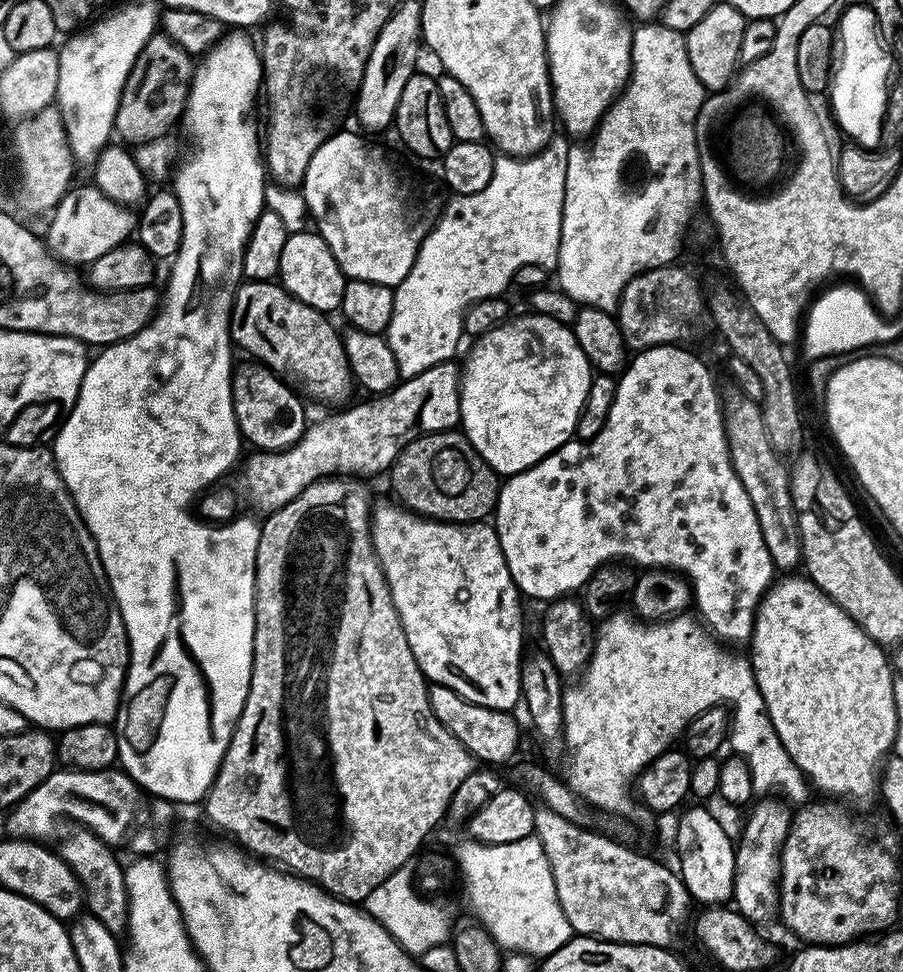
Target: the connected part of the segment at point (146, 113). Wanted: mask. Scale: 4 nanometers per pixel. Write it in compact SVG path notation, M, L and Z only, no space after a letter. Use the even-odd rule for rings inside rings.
M163 34L152 36L150 42L146 42L142 54L138 54L130 70L130 78L126 78L126 86L118 102L115 135L121 136L120 140L128 146L154 142L169 135L173 131L171 128L181 123L184 108L188 105L193 71L193 56L178 46L178 42Z

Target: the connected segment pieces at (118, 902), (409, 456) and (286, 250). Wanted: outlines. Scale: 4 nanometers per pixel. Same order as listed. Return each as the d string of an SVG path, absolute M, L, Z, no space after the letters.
M76 830L73 836L68 836L58 847L58 855L66 862L72 873L80 880L84 893L86 908L91 915L99 918L110 931L123 933L128 923L128 895L126 894L125 865L116 861L111 847L99 840L87 830Z
M463 431L431 432L410 442L400 451L400 456L392 463L390 477L395 499L403 507L429 520L447 520L450 524L470 524L484 522L495 513L496 500L500 496L501 477L474 450Z
M315 230L293 232L286 238L286 246L282 246L282 258L278 273L279 283L298 302L312 306L314 310L325 314L335 313L342 302L346 277L338 266L330 246L320 237Z

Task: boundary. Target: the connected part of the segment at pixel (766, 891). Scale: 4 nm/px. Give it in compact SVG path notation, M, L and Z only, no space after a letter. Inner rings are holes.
M760 804L748 816L744 833L735 845L736 877L732 900L736 911L755 926L762 926L778 912L778 885L780 882L780 851L784 848L792 816L780 804Z

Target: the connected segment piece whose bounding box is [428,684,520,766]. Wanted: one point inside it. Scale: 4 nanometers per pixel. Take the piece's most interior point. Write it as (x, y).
(490, 735)

